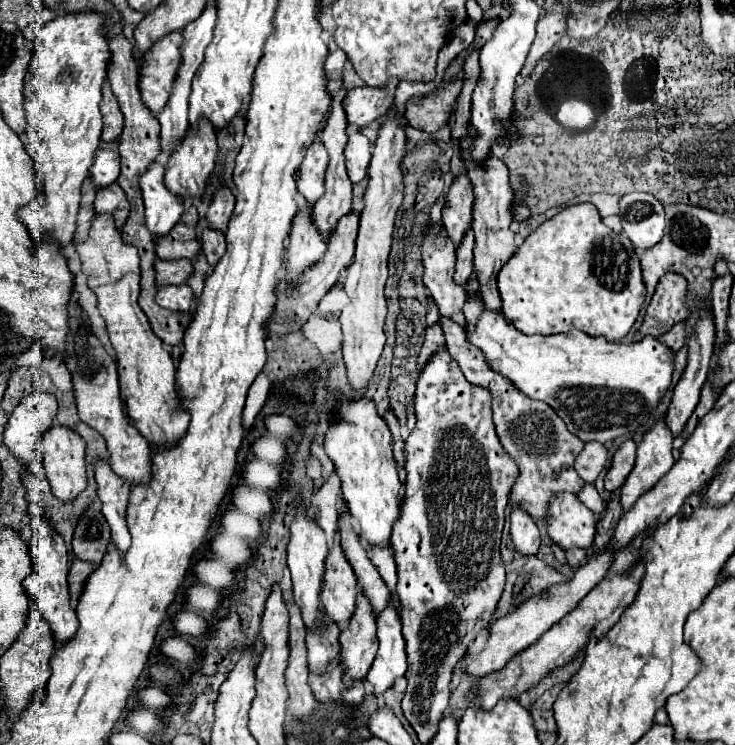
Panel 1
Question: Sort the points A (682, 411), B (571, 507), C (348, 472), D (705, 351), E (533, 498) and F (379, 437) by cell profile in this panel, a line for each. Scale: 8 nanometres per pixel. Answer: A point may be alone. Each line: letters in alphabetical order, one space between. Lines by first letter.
A D
B
C F
E

